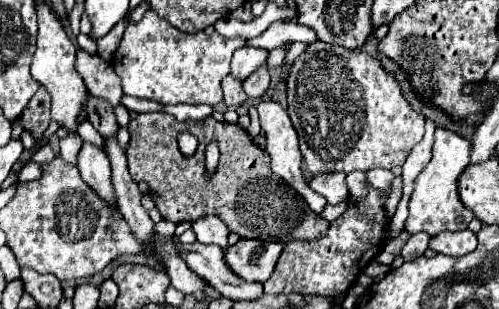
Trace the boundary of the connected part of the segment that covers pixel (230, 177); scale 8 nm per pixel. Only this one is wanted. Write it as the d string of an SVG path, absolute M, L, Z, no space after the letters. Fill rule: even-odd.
M156 111L140 113L136 119L130 119L128 131L130 143L126 157L130 175L136 183L148 183L150 197L166 221L182 223L216 215L226 223L230 233L236 233L242 239L262 239L276 243L288 243L292 239L316 239L330 227L328 221L320 219L308 209L306 201L298 197L292 187L282 183L282 179L270 171L270 157L264 149L252 143L254 139L238 123L218 123L212 117L180 123L172 115ZM180 131L190 131L198 137L200 145L196 155L184 157L178 151L176 135ZM212 141L218 143L220 165L216 175L206 179L204 149Z

